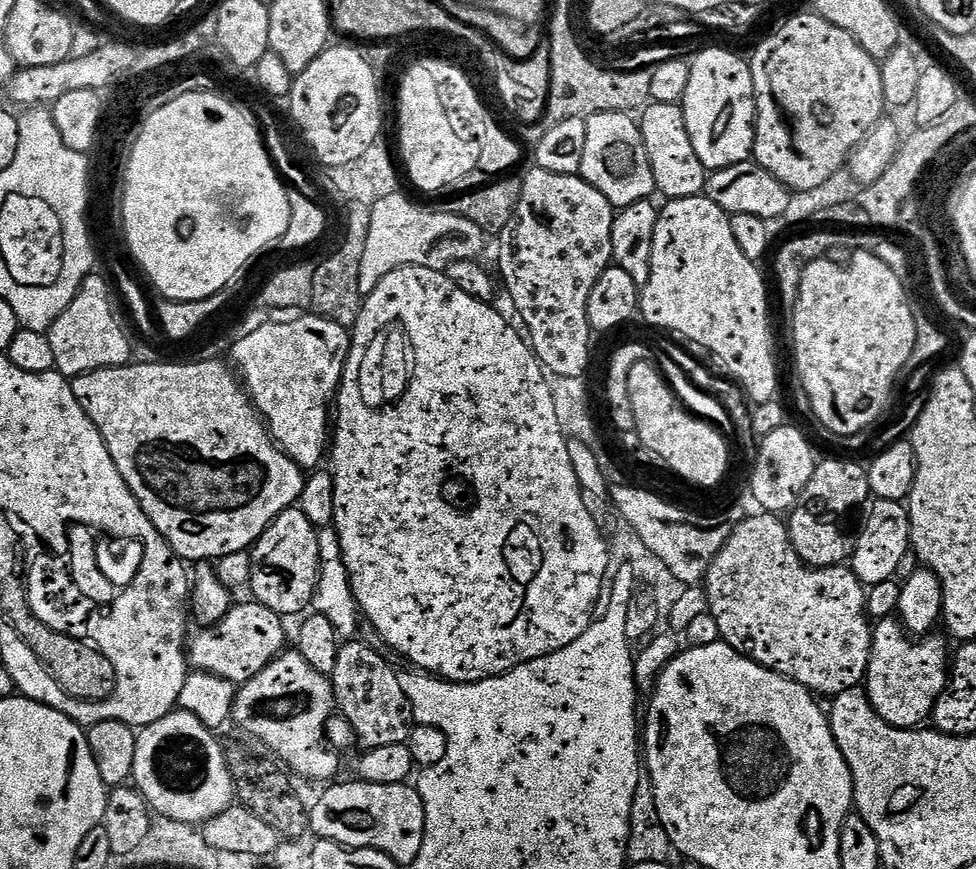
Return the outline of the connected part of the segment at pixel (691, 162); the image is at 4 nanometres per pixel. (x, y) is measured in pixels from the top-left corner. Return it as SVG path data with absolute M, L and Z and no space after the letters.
M649 103L639 113L638 123L646 154L650 158L650 170L654 170L656 192L668 200L681 200L703 193L706 170L694 154L694 142L686 130L686 118L680 104Z

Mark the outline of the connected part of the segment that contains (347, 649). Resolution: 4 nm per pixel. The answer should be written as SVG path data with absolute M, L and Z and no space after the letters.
M347 641L340 647L338 660L335 662L330 677L337 711L351 724L357 745L365 751L388 750L405 745L416 725L413 718L413 708L410 706L406 694L402 691L399 675L382 657L384 656L379 651L371 649L363 641Z

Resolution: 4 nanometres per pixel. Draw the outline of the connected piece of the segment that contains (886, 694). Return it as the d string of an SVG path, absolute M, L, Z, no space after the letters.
M896 618L881 620L872 629L872 649L863 687L866 689L866 695L872 708L892 728L919 729L923 725L920 723L931 717L938 698L948 687L950 648L948 652L947 646L944 645L945 637L943 635L941 635L942 637L936 635L929 634L917 640L909 638L905 633L904 625Z

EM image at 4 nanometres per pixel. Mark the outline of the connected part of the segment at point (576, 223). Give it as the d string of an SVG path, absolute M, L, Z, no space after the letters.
M533 167L532 172L523 173L522 176L522 198L514 210L514 218L506 226L506 230L501 232L498 237L500 243L500 276L502 288L508 291L508 296L512 299L512 304L516 307L516 312L520 315L520 320L524 323L523 331L526 333L526 339L531 347L532 353L535 354L541 365L555 373L567 378L581 378L585 375L584 371L588 368L588 359L592 356L592 339L594 333L590 322L588 321L588 303L590 302L590 290L594 290L594 282L602 278L602 274L613 263L612 258L612 217L614 209L601 192L594 186L590 186L583 176L577 174L567 176L551 172L545 168Z

